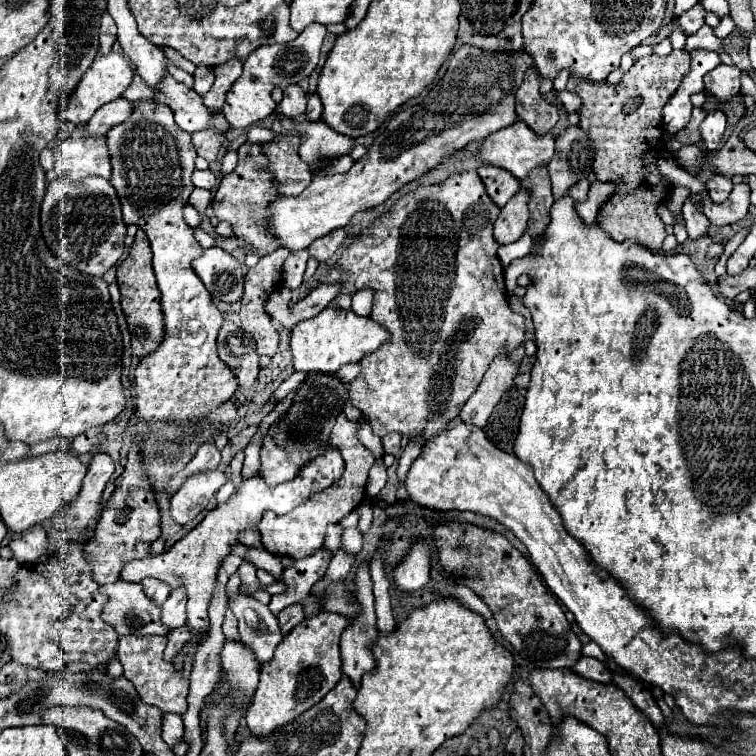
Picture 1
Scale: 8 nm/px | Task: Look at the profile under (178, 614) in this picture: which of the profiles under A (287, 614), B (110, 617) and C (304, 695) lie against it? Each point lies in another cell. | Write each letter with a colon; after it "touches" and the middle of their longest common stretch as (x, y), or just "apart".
A: apart
B: touches (159, 620)
C: apart

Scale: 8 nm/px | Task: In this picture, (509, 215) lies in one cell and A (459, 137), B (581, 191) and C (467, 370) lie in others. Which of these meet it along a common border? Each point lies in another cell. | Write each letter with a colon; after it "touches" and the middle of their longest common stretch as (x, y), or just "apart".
A: apart
B: apart
C: touches (493, 226)

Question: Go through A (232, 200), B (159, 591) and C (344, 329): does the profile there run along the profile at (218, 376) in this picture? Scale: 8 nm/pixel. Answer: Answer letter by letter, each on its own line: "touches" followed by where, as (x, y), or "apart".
A: apart
B: apart
C: apart

